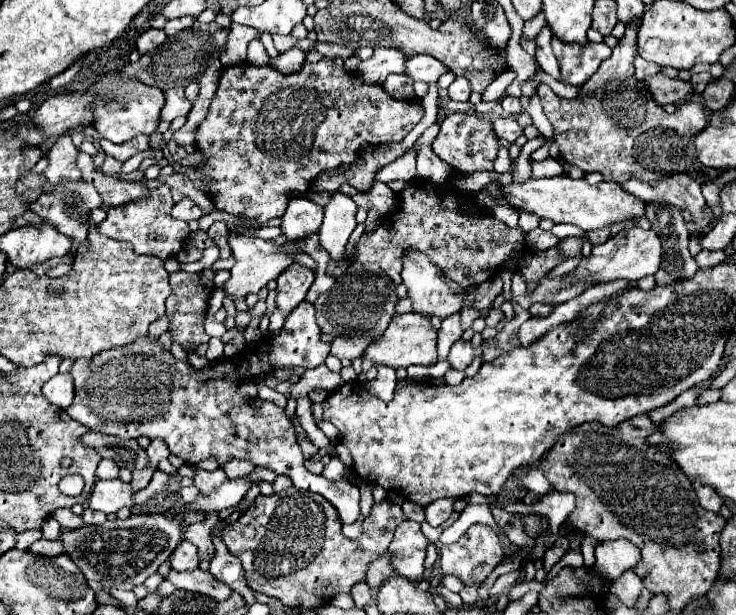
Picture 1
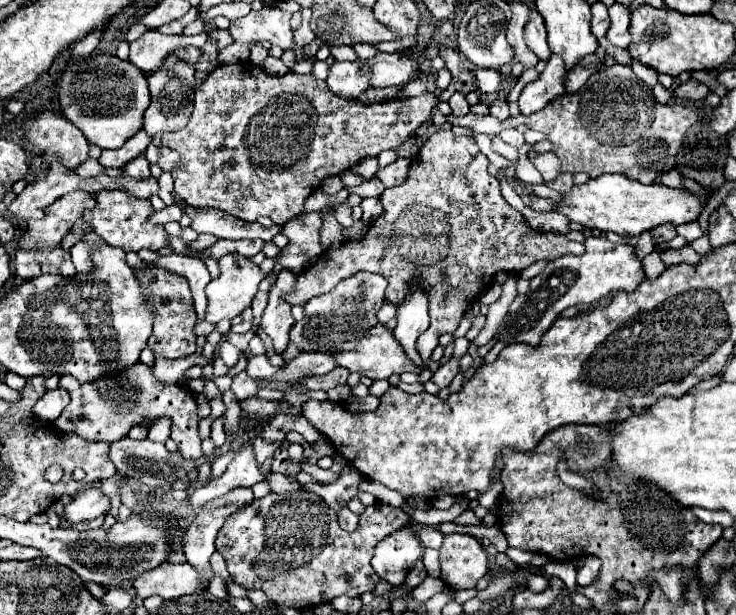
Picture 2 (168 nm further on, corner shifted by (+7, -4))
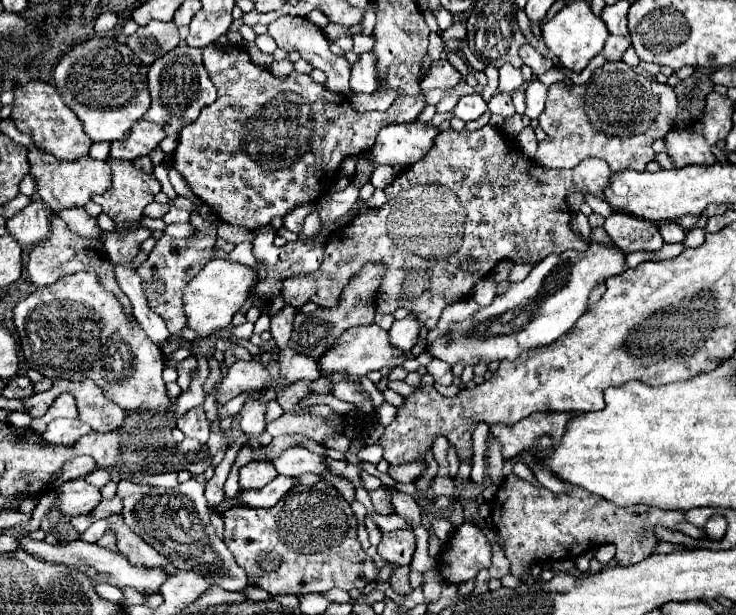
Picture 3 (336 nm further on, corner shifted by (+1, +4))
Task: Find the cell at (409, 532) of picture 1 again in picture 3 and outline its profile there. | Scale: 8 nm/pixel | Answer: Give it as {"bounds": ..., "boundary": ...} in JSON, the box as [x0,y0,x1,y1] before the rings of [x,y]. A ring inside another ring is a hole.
{"bounds":[378,530,416,566],"boundary":[[[412,530],[386,532],[378,546],[378,554],[388,562],[392,562],[394,566],[408,566],[412,562],[414,550],[416,550],[416,542]]]}

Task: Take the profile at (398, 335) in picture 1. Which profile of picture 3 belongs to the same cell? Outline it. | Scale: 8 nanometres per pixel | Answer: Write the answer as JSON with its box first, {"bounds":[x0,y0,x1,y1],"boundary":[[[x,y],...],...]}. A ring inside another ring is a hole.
{"bounds":[320,324,406,376],"boundary":[[[368,324],[368,326],[356,326],[346,330],[340,336],[340,342],[336,342],[336,346],[330,346],[322,356],[320,356],[320,370],[322,374],[334,374],[334,372],[346,372],[352,376],[364,376],[370,370],[380,370],[382,366],[400,366],[406,360],[404,352],[400,352],[398,348],[394,348],[388,340],[388,332],[382,330],[376,324]]]}

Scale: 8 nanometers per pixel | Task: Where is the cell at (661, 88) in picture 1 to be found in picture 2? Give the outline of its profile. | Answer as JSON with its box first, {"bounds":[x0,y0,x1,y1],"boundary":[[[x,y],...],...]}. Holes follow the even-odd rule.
{"bounds":[674,80,710,100],"boundary":[[[688,80],[684,84],[680,84],[674,90],[676,98],[686,98],[686,100],[702,100],[706,94],[710,92],[710,88],[706,88],[704,84],[700,84],[698,80]]]}

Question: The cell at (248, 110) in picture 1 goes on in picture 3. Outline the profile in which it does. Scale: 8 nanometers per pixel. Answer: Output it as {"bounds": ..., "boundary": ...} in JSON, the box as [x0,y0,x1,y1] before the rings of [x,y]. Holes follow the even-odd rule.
{"bounds":[172,44,424,230],"boundary":[[[216,44],[202,50],[204,66],[212,84],[218,90],[214,104],[200,112],[200,118],[184,126],[178,134],[178,148],[172,158],[172,166],[186,180],[190,190],[208,206],[214,208],[222,222],[242,226],[246,230],[258,230],[272,222],[272,218],[284,218],[298,206],[316,202],[332,190],[334,174],[340,162],[348,156],[358,156],[374,146],[380,128],[388,124],[414,122],[424,108],[424,94],[398,96],[386,112],[356,112],[350,98],[330,92],[326,86],[316,84],[308,74],[290,74],[276,78],[268,68],[260,68],[250,62],[250,54],[244,48],[220,48]]]}

